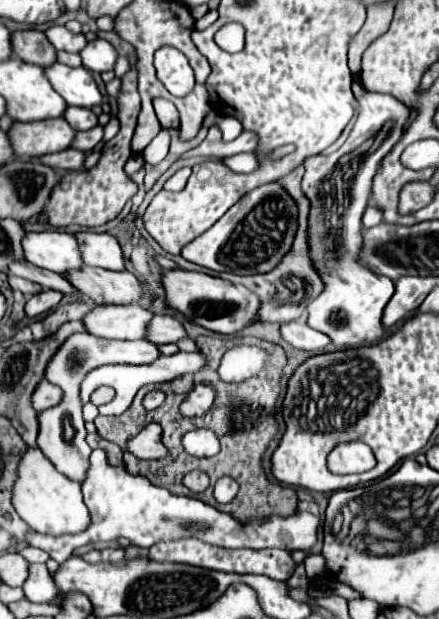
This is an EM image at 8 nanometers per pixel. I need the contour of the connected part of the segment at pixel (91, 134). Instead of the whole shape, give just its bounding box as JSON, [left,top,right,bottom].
[70,126,102,152]

